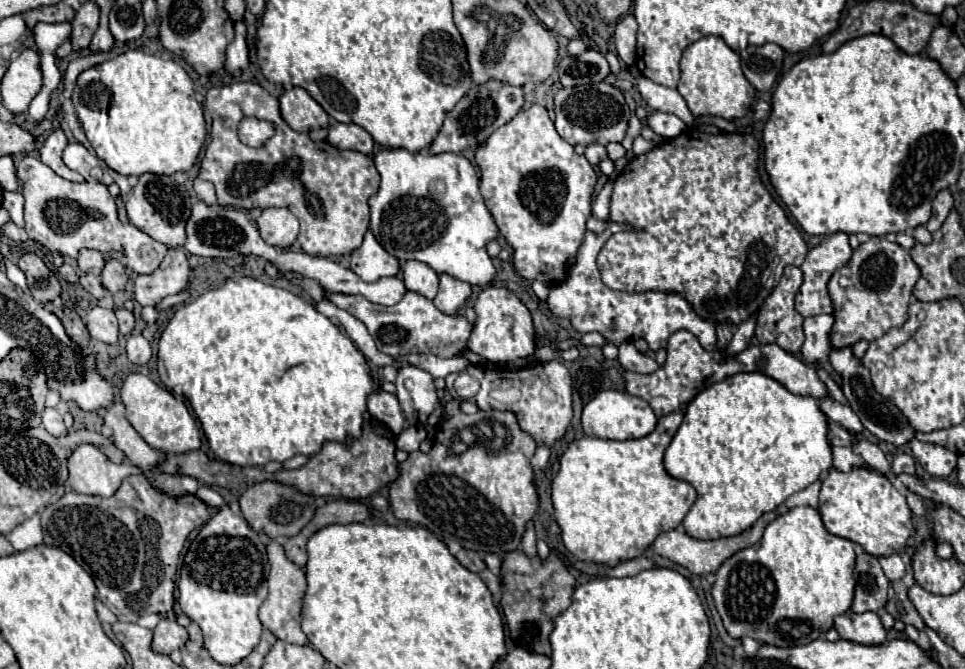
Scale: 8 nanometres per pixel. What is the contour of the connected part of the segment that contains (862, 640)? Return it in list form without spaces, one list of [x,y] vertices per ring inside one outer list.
[[[845,612],[835,616],[835,630],[841,638],[859,644],[883,644],[887,640],[887,630],[875,612]]]

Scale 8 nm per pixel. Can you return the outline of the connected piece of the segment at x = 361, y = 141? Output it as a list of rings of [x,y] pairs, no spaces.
[[[333,124],[327,140],[339,150],[357,150],[363,154],[373,150],[373,138],[357,124]]]

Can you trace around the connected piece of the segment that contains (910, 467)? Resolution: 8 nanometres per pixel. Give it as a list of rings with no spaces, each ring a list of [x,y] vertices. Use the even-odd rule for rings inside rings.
[[[905,452],[897,454],[895,460],[893,460],[893,472],[895,474],[901,474],[901,472],[915,474],[915,460],[909,454],[905,454]]]

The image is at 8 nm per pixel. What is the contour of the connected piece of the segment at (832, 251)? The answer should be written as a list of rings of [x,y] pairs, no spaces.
[[[835,232],[831,236],[827,236],[819,246],[815,246],[813,250],[809,250],[809,254],[805,256],[805,262],[801,264],[803,270],[803,284],[795,296],[795,308],[801,316],[813,316],[813,314],[833,314],[833,304],[827,292],[827,284],[829,278],[833,276],[833,272],[837,272],[841,266],[845,266],[845,262],[849,262],[853,250],[849,246],[849,236],[843,232]]]

